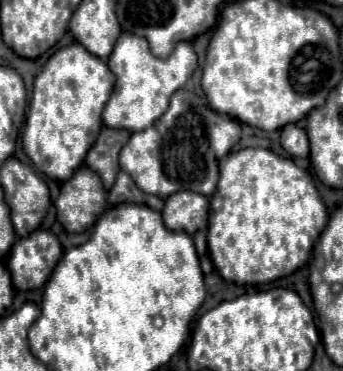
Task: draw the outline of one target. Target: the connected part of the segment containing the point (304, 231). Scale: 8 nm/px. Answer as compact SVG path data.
M241 149L219 161L219 183L211 197L209 255L225 281L269 283L303 267L327 225L327 209L309 171L269 149Z

